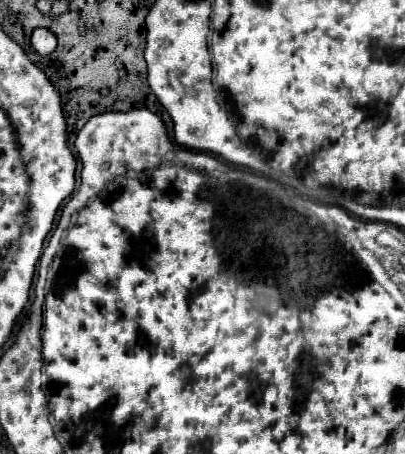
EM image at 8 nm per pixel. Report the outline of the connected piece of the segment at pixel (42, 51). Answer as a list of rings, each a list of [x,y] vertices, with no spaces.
[[[35,29],[31,35],[31,45],[39,55],[49,55],[57,47],[57,39],[49,29]]]

